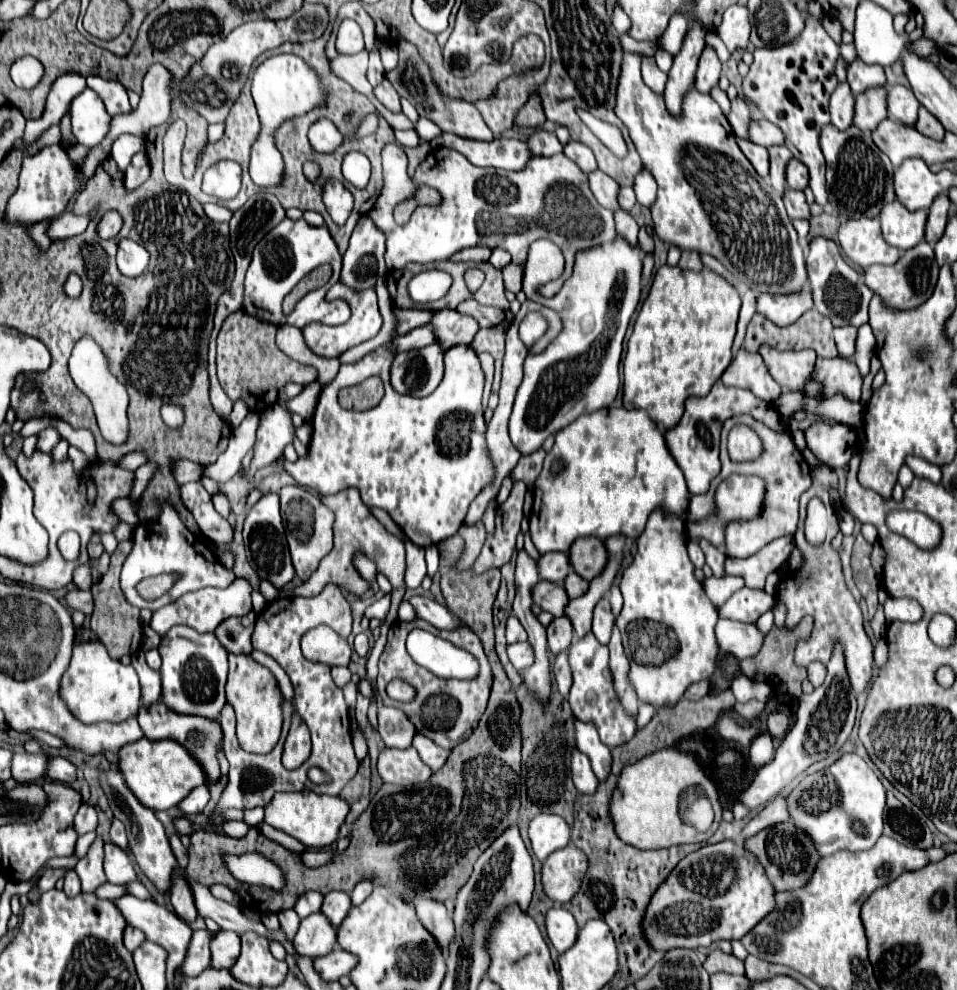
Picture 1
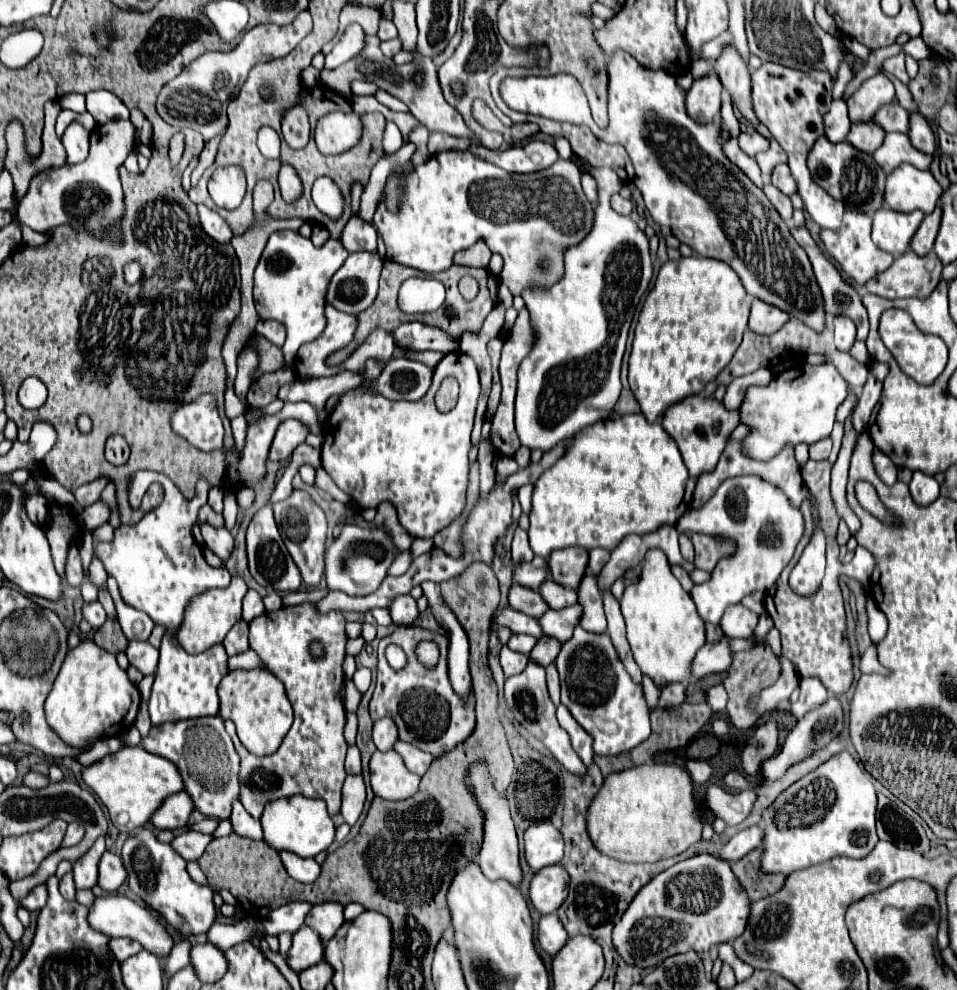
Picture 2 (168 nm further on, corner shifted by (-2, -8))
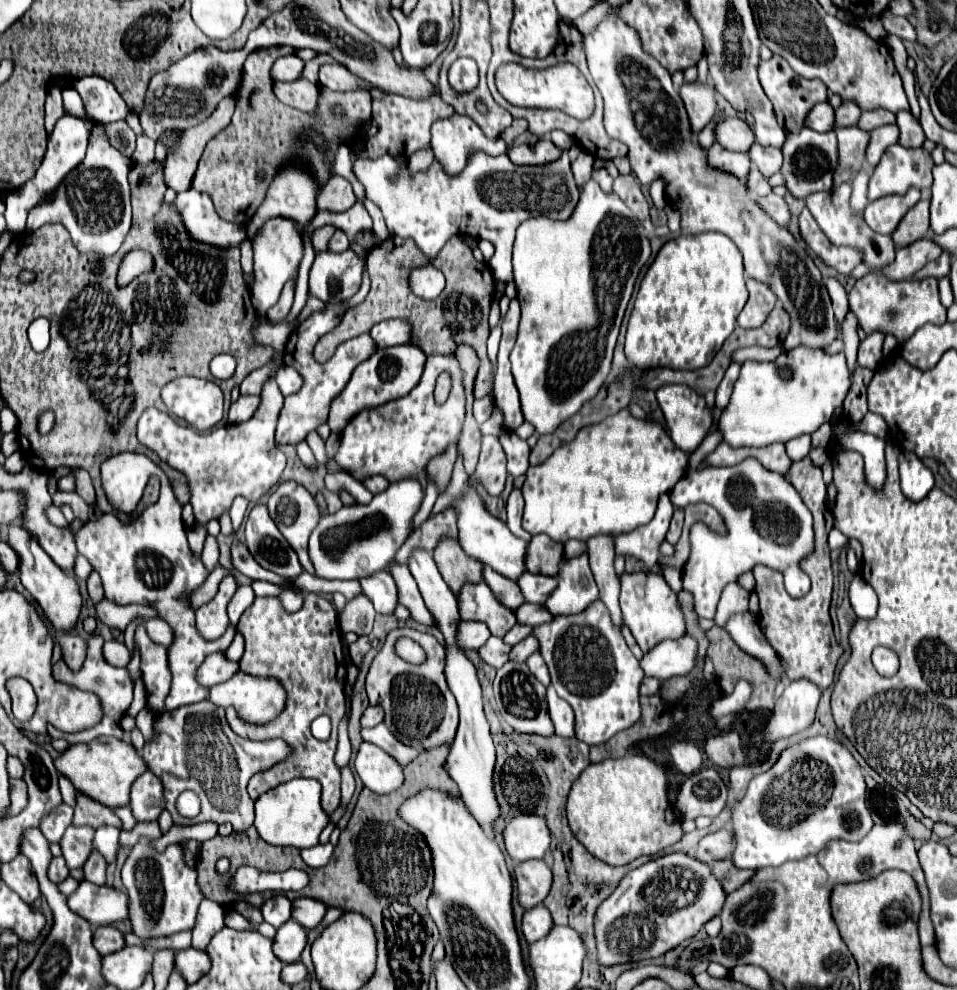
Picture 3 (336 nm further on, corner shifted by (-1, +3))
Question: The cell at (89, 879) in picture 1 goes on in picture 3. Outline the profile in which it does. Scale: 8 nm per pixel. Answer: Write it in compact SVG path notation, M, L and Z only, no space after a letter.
M70 826L64 832L60 848L68 868L82 868L84 860L92 852L92 838L94 838L94 828L88 826Z

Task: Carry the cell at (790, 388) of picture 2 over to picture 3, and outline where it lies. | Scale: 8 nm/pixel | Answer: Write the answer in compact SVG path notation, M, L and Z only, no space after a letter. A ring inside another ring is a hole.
M794 348L782 352L776 362L746 360L740 368L730 404L722 410L718 432L730 446L760 448L774 442L788 442L802 434L816 432L842 406L850 388L850 372L844 352L826 354L824 350ZM778 366L794 370L792 380L778 376Z

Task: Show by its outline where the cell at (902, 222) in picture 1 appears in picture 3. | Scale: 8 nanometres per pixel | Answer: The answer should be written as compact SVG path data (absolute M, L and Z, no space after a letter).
M910 188L904 196L882 196L874 202L870 202L864 210L866 224L880 234L892 234L898 226L898 222L904 218L904 214L920 200L920 190Z

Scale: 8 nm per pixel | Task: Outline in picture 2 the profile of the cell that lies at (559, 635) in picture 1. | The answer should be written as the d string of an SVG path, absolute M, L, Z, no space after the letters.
M543 635L537 641L537 645L533 647L529 657L533 657L537 663L543 663L547 667L549 663L553 663L553 659L557 659L557 651L561 651L561 641L559 639L549 639L547 635Z

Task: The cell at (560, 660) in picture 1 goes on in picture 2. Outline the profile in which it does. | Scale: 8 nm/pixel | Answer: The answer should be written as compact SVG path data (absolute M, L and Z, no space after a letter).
M555 663L547 665L547 687L549 687L549 693L551 693L551 699L555 705L559 705L559 697L561 697L561 681L559 681L559 673L557 673L557 667Z

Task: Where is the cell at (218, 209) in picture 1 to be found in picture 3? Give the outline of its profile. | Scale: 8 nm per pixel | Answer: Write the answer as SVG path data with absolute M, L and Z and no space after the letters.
M194 188L180 192L174 200L174 206L180 212L180 218L184 220L192 240L218 248L232 248L240 246L248 238L246 226L222 220L216 214L210 196L204 192L196 192Z

